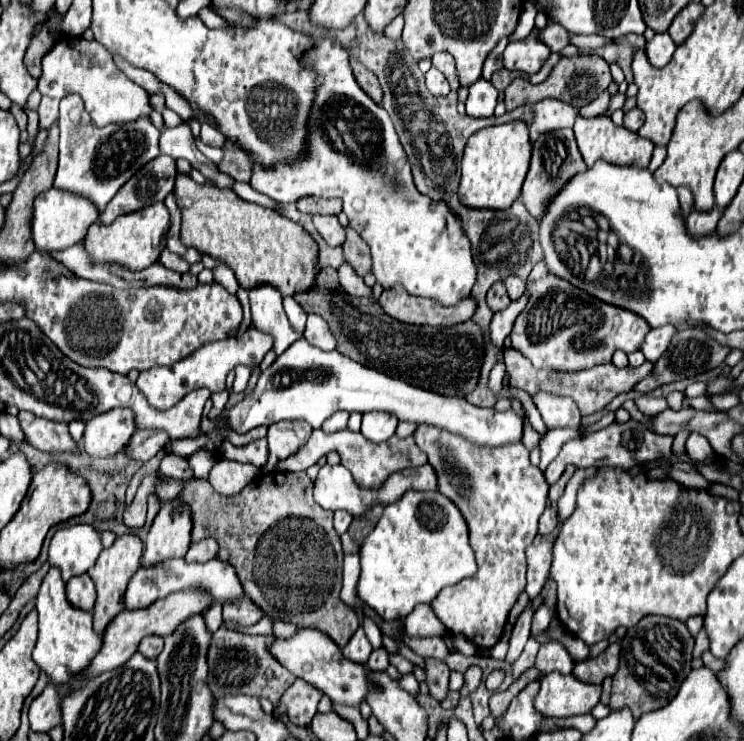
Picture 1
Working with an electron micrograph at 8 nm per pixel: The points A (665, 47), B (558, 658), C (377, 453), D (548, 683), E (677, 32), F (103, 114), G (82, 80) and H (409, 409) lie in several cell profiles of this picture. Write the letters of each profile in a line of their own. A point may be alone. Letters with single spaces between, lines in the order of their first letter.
A
B
C
D
E
F G
H

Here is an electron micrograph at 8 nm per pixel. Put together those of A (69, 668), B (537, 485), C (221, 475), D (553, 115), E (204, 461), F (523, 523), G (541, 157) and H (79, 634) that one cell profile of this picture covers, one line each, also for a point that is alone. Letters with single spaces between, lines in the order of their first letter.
A H
B F
C
D
E
G

